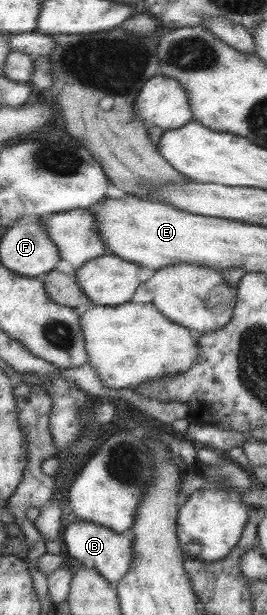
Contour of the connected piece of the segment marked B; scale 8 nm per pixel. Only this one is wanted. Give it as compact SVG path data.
M78 518L63 527L64 542L68 548L68 554L76 558L82 567L97 570L108 582L116 586L119 580L128 572L132 562L132 539L130 536L114 532L105 526L93 522L86 522Z

